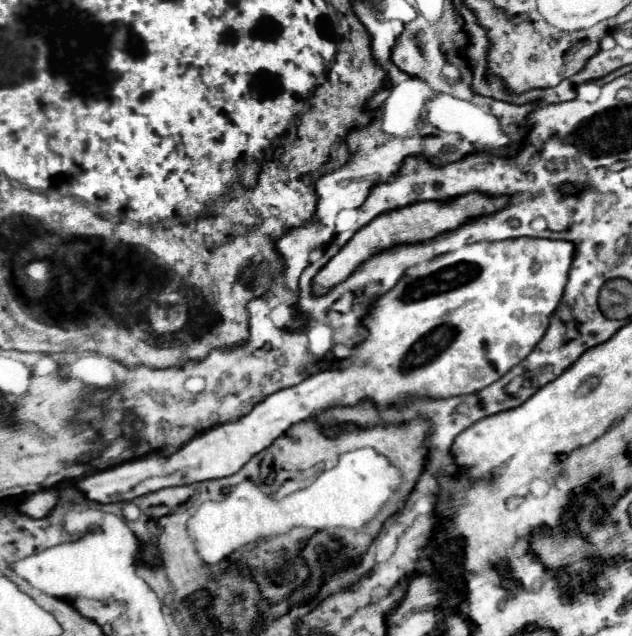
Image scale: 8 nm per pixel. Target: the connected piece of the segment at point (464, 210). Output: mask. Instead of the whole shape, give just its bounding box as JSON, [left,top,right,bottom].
[314,193,506,295]

